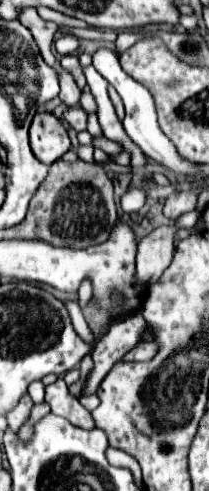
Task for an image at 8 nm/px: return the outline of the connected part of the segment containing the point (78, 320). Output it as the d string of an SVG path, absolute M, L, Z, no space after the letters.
M66 301L64 305L66 305L66 309L68 309L70 317L72 317L72 325L74 325L76 333L78 333L86 343L94 345L94 335L92 335L90 327L88 327L88 323L86 323L86 319L84 319L84 313L80 311L78 303L76 303L76 301Z

